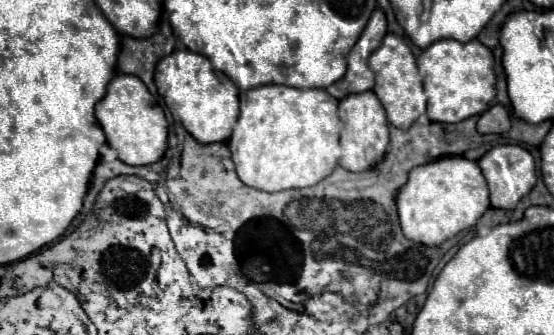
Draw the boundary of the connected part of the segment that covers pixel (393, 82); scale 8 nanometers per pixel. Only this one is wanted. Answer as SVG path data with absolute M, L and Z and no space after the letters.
M387 34L381 48L373 52L369 58L369 68L375 72L375 88L373 92L381 100L387 118L397 128L409 128L419 116L427 115L427 94L425 94L425 80L417 70L417 58L409 50L409 46L395 34Z

